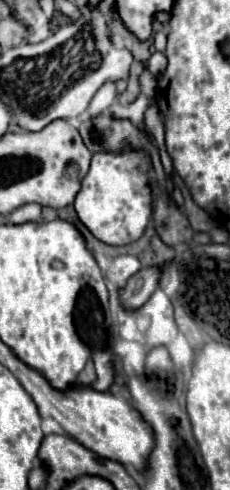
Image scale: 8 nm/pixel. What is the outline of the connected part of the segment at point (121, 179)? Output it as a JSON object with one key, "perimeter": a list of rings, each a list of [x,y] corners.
{"perimeter":[[[124,150],[120,154],[94,154],[92,156],[90,170],[88,170],[86,178],[82,180],[82,190],[78,192],[76,202],[74,202],[74,210],[76,210],[78,218],[80,218],[80,222],[100,242],[104,242],[104,244],[130,244],[130,242],[134,242],[134,240],[138,240],[142,236],[144,228],[148,226],[150,212],[152,212],[148,170],[150,170],[150,160],[142,150],[140,152]]]}

